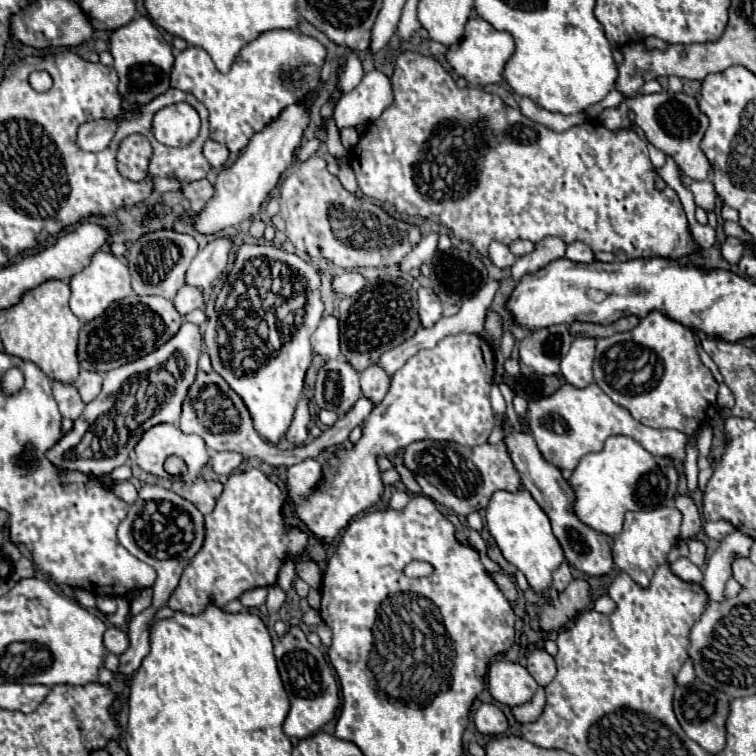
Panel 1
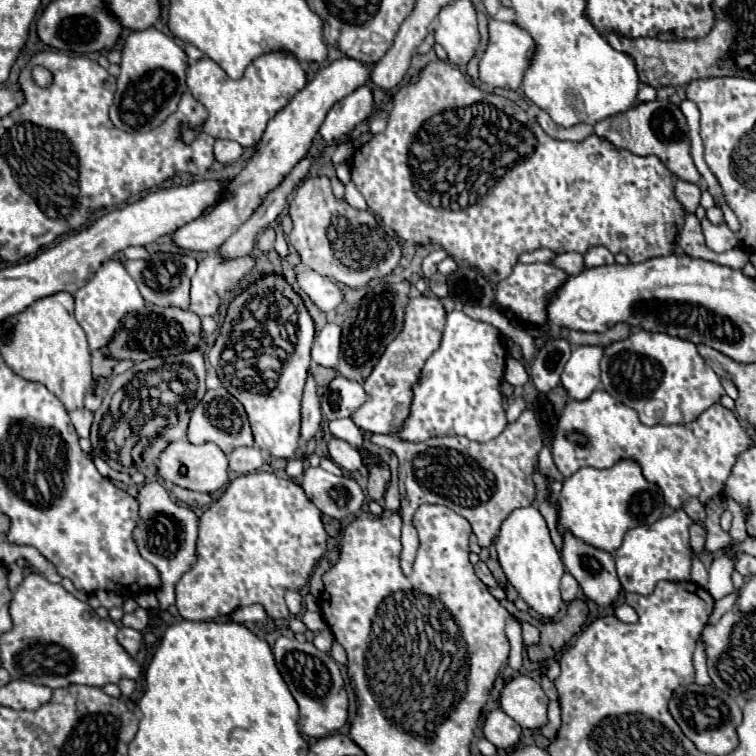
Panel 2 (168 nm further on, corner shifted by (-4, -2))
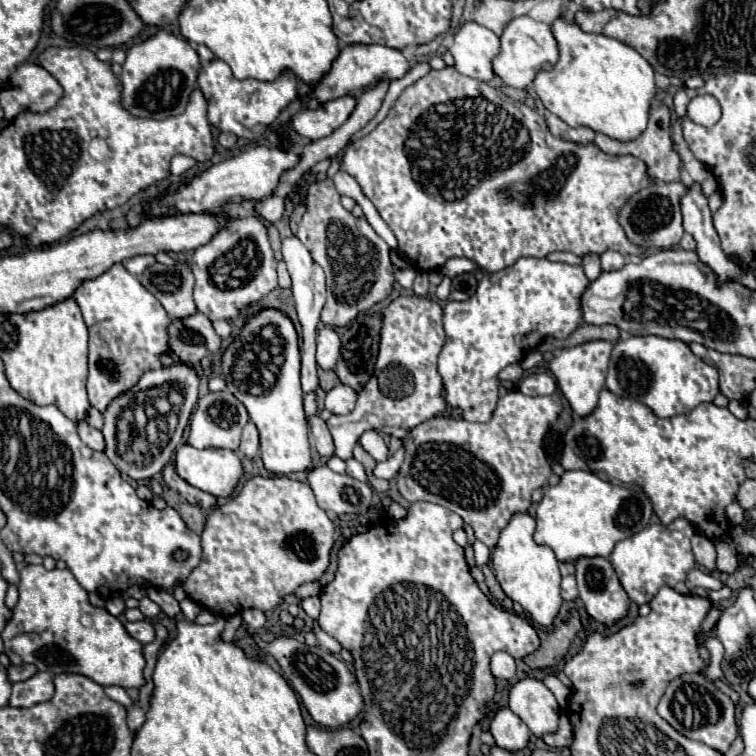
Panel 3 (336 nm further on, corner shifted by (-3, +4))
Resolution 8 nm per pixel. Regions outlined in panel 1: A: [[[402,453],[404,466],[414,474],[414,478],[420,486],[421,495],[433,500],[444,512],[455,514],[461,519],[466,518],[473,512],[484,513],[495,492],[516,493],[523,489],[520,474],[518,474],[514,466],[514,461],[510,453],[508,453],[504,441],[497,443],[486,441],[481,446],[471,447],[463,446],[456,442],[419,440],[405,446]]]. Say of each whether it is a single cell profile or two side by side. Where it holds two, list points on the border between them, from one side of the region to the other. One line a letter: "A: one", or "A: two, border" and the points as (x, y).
A: one

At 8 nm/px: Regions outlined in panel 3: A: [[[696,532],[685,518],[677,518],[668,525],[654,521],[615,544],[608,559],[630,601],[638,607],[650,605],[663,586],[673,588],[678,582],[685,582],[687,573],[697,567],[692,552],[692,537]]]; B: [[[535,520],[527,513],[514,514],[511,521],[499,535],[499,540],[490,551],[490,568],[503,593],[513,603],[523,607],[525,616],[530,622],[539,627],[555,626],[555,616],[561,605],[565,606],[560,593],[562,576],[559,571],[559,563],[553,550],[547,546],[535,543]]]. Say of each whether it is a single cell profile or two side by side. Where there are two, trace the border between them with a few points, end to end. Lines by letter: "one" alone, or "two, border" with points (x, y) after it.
A: one
B: one

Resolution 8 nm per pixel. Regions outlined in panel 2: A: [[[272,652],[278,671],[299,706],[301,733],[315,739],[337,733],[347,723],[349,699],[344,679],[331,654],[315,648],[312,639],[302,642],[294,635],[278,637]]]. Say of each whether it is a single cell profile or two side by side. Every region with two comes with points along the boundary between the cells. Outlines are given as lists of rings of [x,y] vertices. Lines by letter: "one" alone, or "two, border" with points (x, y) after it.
A: one

